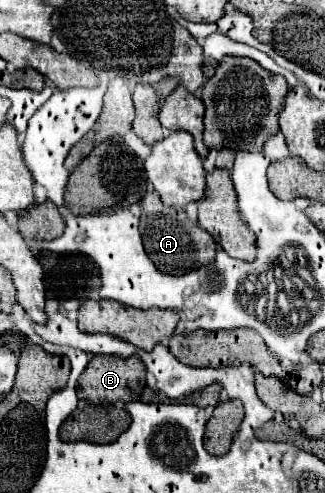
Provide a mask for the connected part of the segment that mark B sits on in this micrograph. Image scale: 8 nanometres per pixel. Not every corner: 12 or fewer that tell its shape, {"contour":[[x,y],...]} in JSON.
{"contour":[[99,355],[79,377],[89,403],[139,399],[139,357]]}

